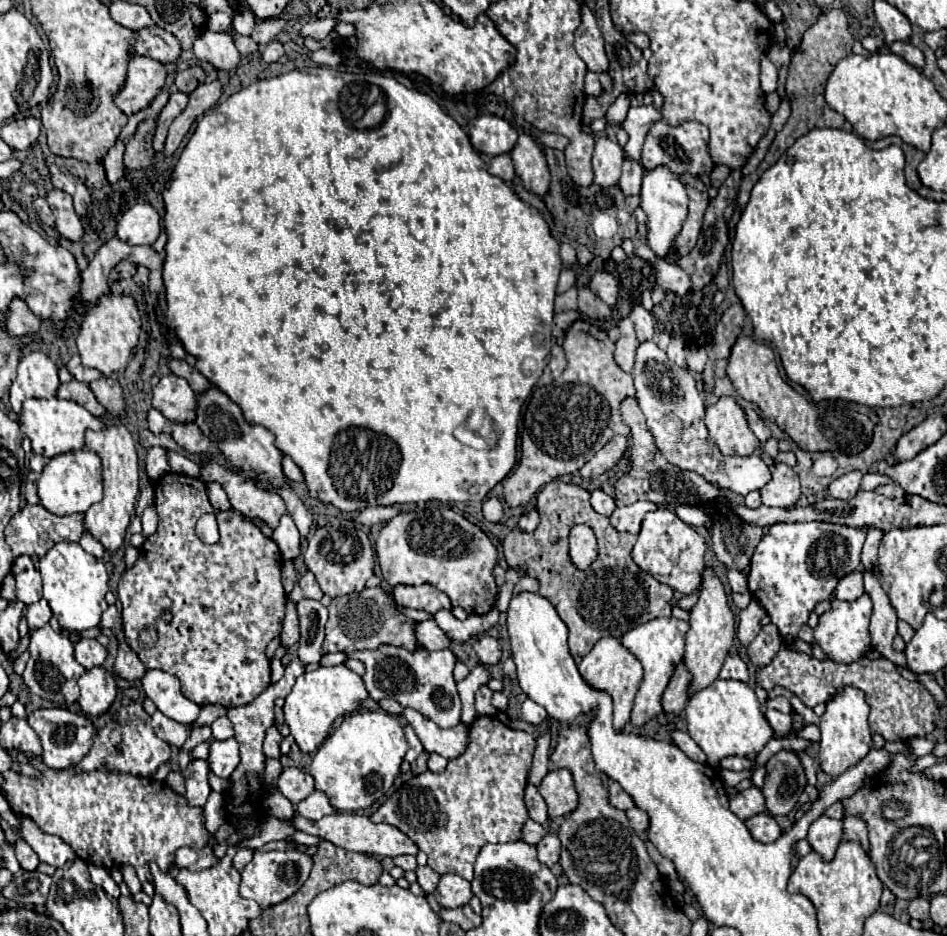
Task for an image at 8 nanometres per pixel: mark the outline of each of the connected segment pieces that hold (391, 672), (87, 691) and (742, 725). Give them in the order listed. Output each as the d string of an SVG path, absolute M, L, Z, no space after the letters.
M381 644L375 650L351 652L347 654L347 658L357 658L365 664L365 674L361 678L369 696L375 702L383 698L397 700L401 706L421 712L425 718L433 720L441 728L453 728L459 724L461 702L457 698L457 688L453 680L453 666L457 660L449 648L437 652L417 648L415 652L409 652L403 646Z
M99 666L87 670L87 674L79 678L79 688L81 688L79 706L87 716L105 714L117 696L113 674Z
M719 678L705 690L695 692L685 706L685 718L689 736L707 754L707 764L719 764L719 760L725 756L743 756L753 760L775 736L753 688L739 680Z

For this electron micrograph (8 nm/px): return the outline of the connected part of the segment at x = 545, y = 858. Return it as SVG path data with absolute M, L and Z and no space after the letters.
M545 834L537 844L537 852L539 852L539 862L551 868L553 864L559 862L559 852L561 852L559 838L555 834Z

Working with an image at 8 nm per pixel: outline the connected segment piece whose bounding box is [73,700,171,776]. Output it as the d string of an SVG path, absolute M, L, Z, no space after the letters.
M133 700L125 706L121 706L115 712L115 716L109 720L109 724L103 730L99 730L89 754L79 764L75 764L73 770L77 774L103 770L103 772L125 772L125 774L133 774L133 776L151 776L161 764L169 762L171 748L167 742L163 742L155 736L149 718L151 716L143 710L141 702Z

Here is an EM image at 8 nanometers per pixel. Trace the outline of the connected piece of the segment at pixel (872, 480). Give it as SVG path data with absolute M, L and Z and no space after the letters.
M865 474L861 490L875 490L877 486L885 484L891 484L889 476L883 476L883 474Z

